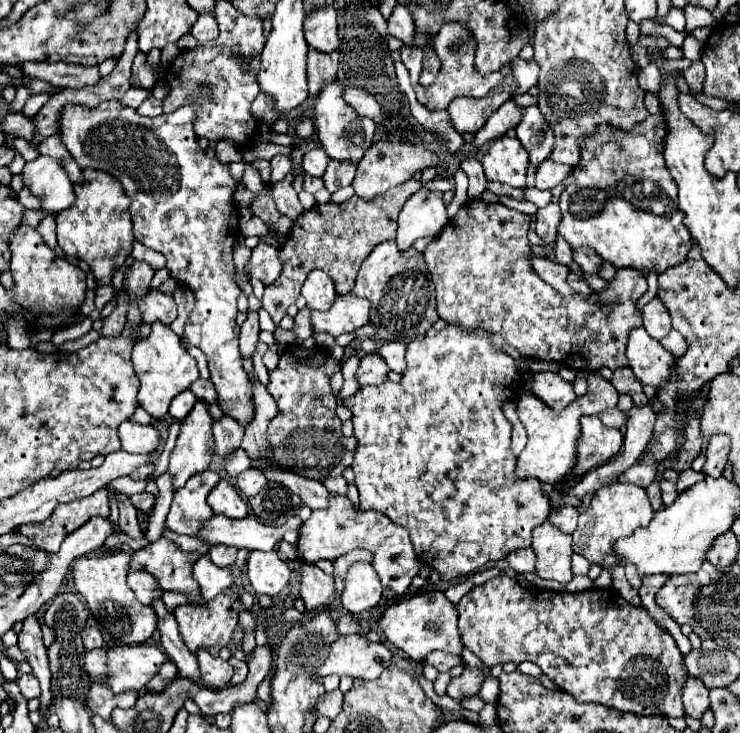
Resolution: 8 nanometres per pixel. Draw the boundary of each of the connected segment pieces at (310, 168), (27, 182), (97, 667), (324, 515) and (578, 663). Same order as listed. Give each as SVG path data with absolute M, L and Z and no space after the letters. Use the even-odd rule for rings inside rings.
M314 148L304 154L304 162L302 162L304 172L310 176L322 176L328 166L328 160L330 158L328 158L328 154L324 154L322 148Z
M38 156L26 164L22 170L22 180L24 186L40 198L42 212L58 214L74 204L72 182L68 182L64 168L48 156Z
M98 648L98 650L90 650L84 656L84 670L94 678L94 680L102 680L106 674L106 650Z
M330 494L328 508L314 510L312 516L302 524L300 538L298 538L298 558L314 564L318 560L336 560L338 556L354 550L364 548L372 552L376 562L376 572L384 586L384 598L400 598L406 594L414 576L420 574L420 560L414 554L408 530L388 520L388 516L376 510L354 510L348 496Z
M498 576L494 580L488 580L486 584L482 586L474 586L468 594L462 596L462 600L456 604L458 608L458 630L460 630L460 636L462 636L462 642L464 646L474 652L488 668L492 668L494 664L506 664L506 662L524 662L524 660L530 660L530 662L536 662L542 672L556 682L558 688L566 690L568 694L572 694L578 702L596 702L596 704L602 704L602 706L612 706L616 710L624 710L624 712L634 712L634 714L640 714L640 716L652 716L652 714L658 714L658 716L684 716L684 708L682 708L682 688L688 680L688 672L686 672L686 666L684 666L684 656L680 654L674 638L670 636L668 630L664 630L644 608L638 608L638 606L632 606L628 604L620 592L616 588L590 588L590 590L584 590L584 592L552 592L552 590L532 590L532 588L524 588L518 584L516 578L510 578L510 576Z

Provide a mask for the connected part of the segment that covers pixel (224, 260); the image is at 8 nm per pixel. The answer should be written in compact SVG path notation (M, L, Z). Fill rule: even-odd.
M118 100L102 102L96 108L68 104L60 112L60 136L80 168L104 170L120 178L132 202L130 214L136 240L162 252L172 278L194 292L196 304L186 320L182 342L206 354L210 380L218 392L216 404L246 428L254 418L254 404L238 350L236 298L240 288L234 282L232 262L234 234L238 234L238 210L232 196L240 180L234 180L226 164L206 156L198 146L192 118L192 104L156 118L138 116L136 110Z

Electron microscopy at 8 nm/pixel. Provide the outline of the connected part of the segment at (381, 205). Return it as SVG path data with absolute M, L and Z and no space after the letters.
M408 180L392 190L388 194L374 198L372 202L364 202L358 198L350 198L344 204L318 204L312 210L306 210L292 226L292 230L286 236L286 242L278 250L278 258L282 260L282 272L278 280L264 290L262 296L262 308L272 316L272 322L276 324L274 328L274 342L278 346L288 346L294 344L294 334L290 330L280 328L280 320L286 316L286 310L296 298L300 296L300 288L304 278L308 276L310 270L320 268L324 270L336 286L336 292L350 294L354 288L354 278L358 274L360 264L364 258L372 252L374 246L386 240L396 238L396 218L404 206L404 202L420 190L422 184L418 180Z

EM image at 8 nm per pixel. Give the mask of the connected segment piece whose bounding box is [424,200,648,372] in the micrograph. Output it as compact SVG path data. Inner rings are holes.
M468 200L458 214L448 222L436 242L424 250L424 262L436 288L438 316L448 324L458 324L466 328L492 330L504 336L524 358L548 360L576 370L598 372L600 368L622 368L628 366L626 344L628 334L642 326L642 312L636 308L640 296L646 294L646 278L632 270L622 268L616 272L614 280L602 292L592 292L588 298L572 294L572 298L560 296L552 286L548 286L532 270L528 262L530 242L528 242L530 216L510 210L504 204L488 204L484 200ZM604 308L604 332L600 330L600 314Z

